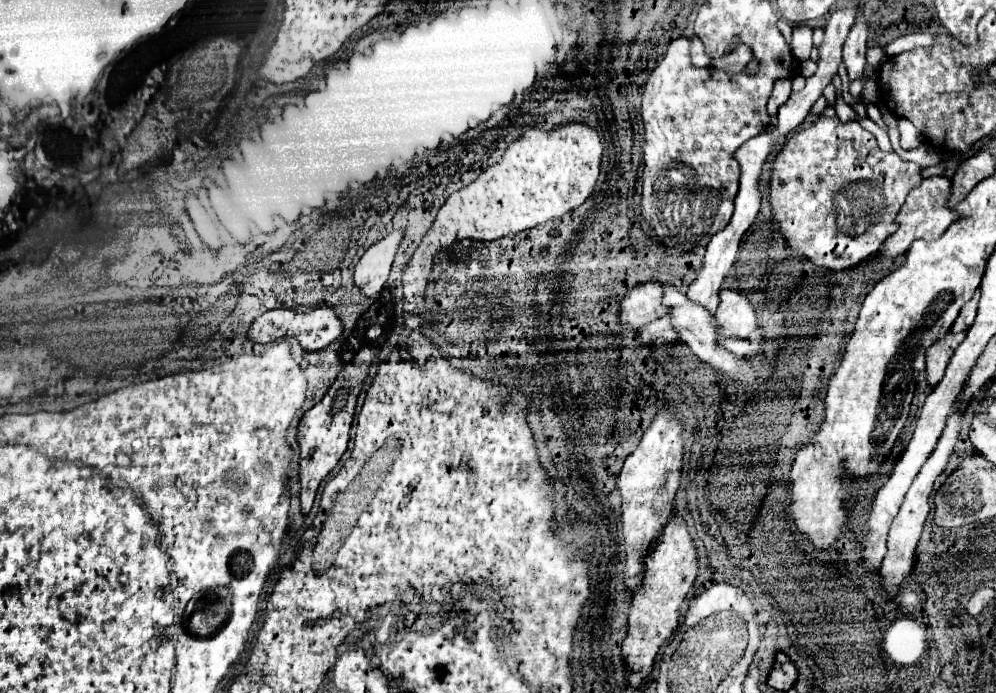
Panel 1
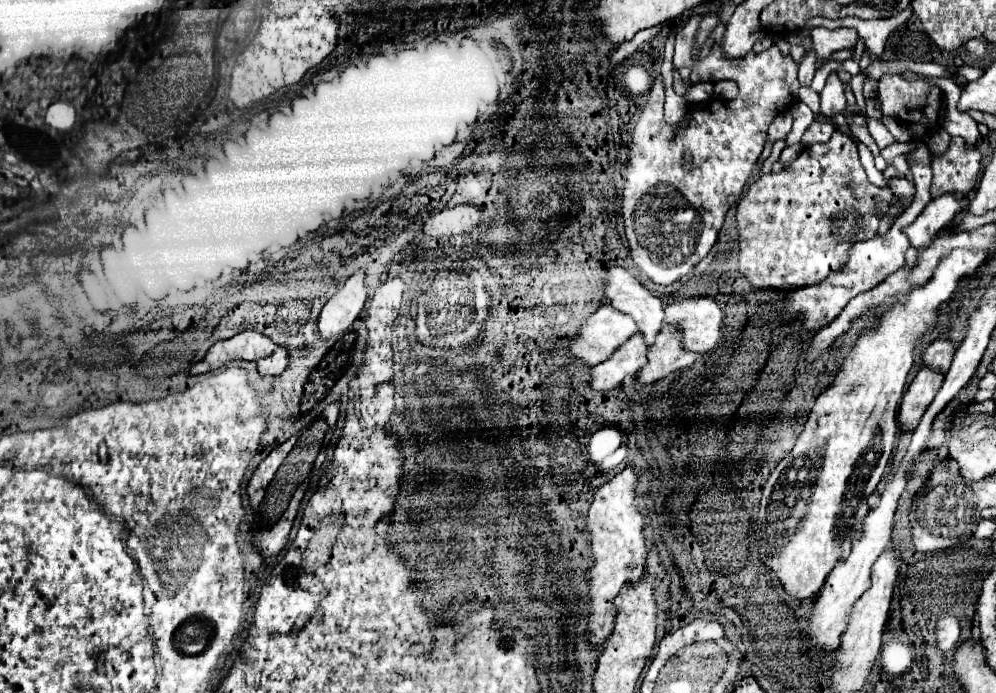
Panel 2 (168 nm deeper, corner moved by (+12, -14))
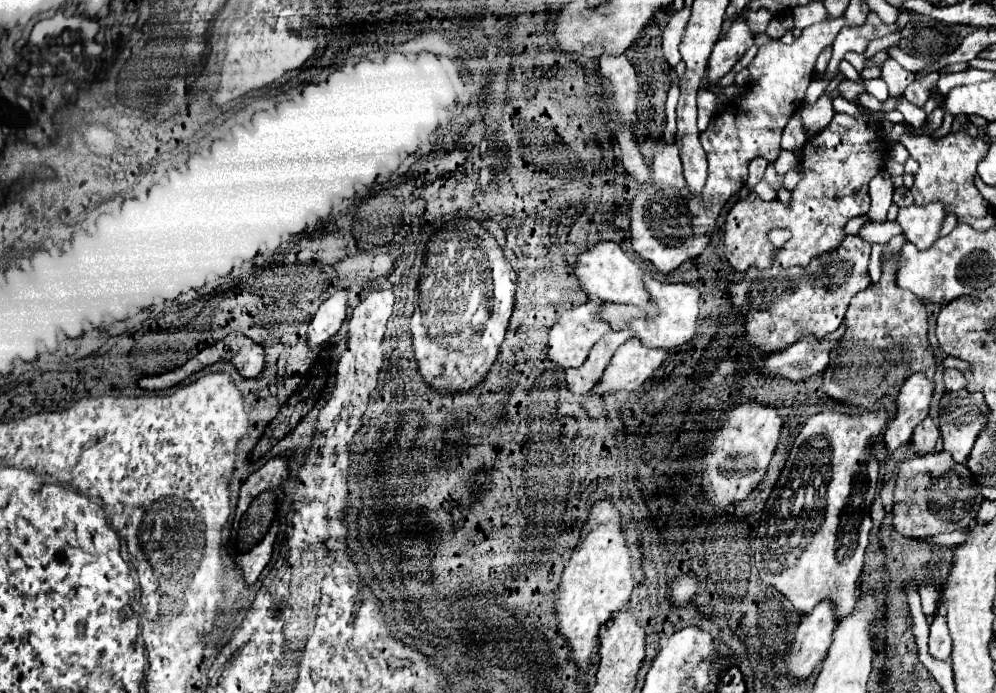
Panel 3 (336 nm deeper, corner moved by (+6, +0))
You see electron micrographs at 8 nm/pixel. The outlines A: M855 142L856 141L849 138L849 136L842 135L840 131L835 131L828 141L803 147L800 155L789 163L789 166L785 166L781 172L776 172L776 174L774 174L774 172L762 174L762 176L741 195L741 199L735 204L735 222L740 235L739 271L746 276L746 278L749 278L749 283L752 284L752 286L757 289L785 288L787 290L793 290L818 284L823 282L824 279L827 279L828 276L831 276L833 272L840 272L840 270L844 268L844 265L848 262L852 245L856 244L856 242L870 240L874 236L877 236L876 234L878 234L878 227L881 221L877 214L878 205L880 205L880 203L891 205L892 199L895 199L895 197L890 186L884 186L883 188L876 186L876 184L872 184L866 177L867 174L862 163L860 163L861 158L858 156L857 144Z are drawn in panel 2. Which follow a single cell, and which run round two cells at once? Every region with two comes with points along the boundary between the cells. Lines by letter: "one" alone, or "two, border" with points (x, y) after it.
A: one

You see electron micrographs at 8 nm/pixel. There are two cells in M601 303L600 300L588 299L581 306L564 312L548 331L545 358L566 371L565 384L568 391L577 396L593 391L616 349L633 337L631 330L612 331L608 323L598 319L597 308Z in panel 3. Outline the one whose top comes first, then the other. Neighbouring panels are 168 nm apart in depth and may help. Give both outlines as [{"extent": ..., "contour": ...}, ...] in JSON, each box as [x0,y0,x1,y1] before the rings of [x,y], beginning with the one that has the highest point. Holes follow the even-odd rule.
[{"extent":[545,299,612,370],"contour":[[[588,299],[581,306],[571,308],[564,312],[548,331],[547,346],[545,348],[545,358],[555,364],[557,367],[567,370],[570,368],[579,368],[588,358],[588,353],[592,346],[612,331],[608,323],[602,322],[597,317],[597,308],[601,305],[600,300]]]},{"extent":[565,330,633,396],"contour":[[[631,330],[610,331],[602,336],[588,353],[588,358],[579,368],[565,370],[565,384],[569,392],[580,396],[593,391],[600,377],[609,366],[610,359],[621,344],[633,337]]]}]

